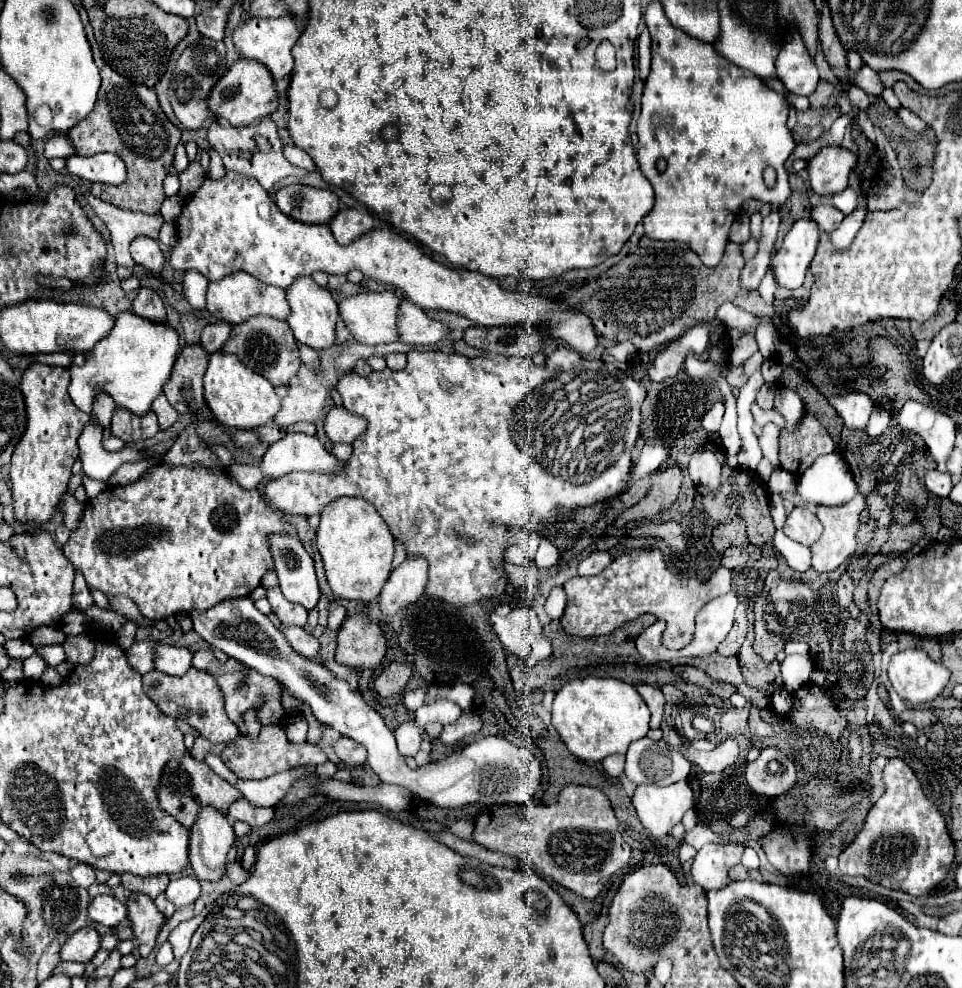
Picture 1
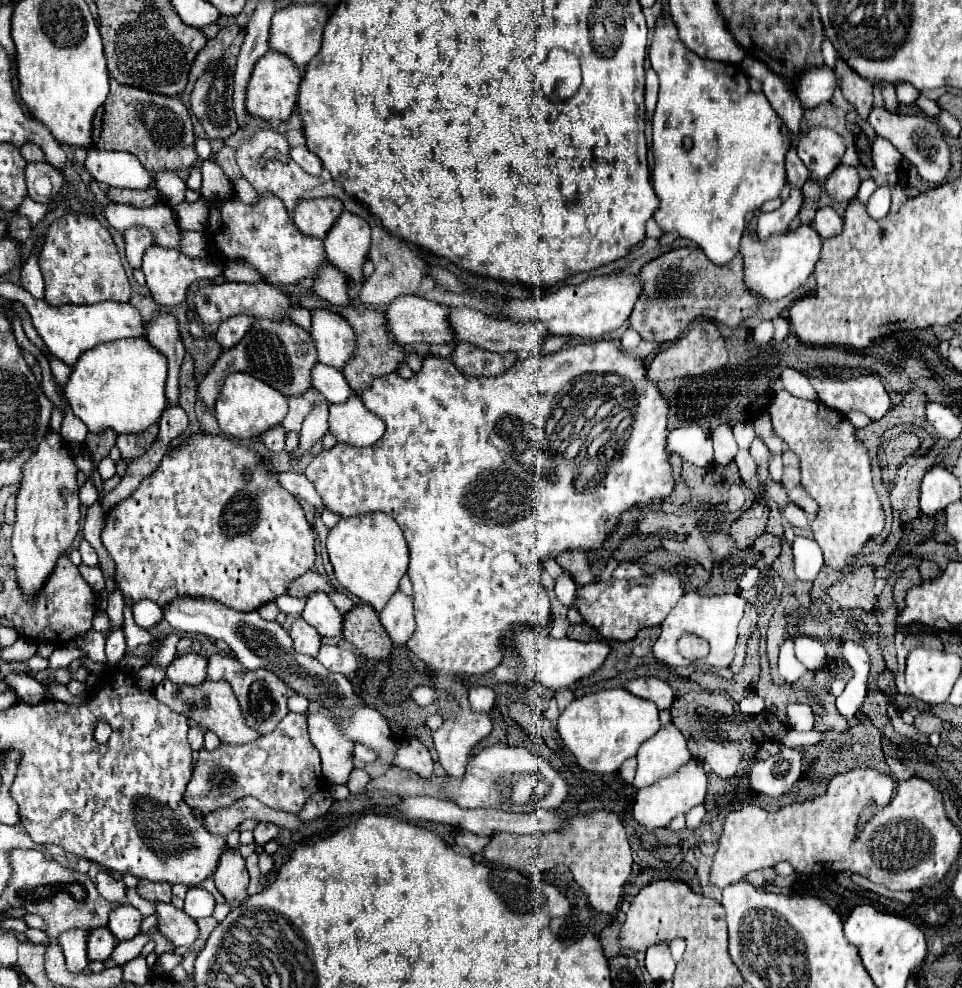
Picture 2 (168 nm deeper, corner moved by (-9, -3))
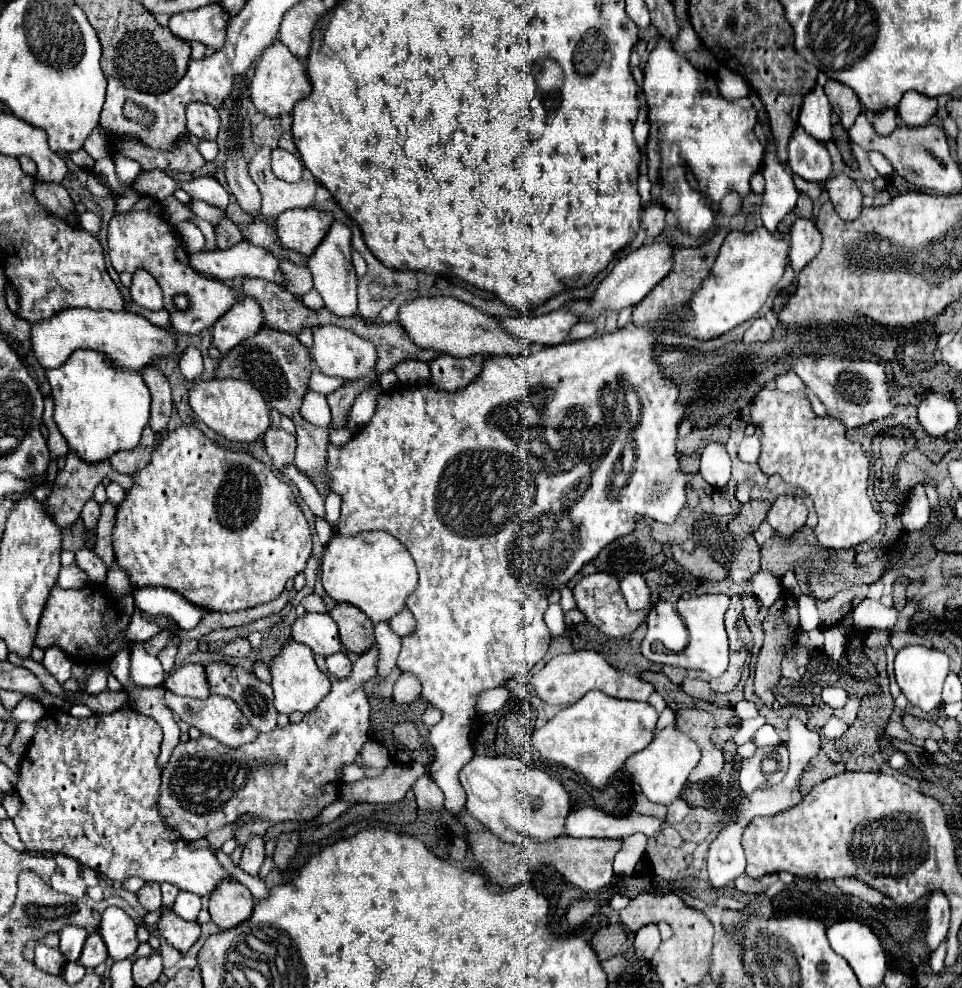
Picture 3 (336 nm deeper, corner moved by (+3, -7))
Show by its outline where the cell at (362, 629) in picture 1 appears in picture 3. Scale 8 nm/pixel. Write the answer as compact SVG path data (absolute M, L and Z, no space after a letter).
M336 605L330 611L330 617L338 623L342 647L350 653L362 655L368 647L374 645L374 625L372 621L354 605Z

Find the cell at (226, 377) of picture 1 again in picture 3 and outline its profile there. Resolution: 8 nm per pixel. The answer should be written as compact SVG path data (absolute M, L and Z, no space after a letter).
M210 379L196 383L190 389L190 405L200 421L204 421L210 429L228 441L252 443L260 439L270 427L270 409L264 397L252 385L240 379Z

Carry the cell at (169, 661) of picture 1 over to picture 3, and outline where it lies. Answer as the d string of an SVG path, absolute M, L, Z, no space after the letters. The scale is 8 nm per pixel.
M198 663L182 665L176 671L172 671L168 679L164 681L164 689L176 695L186 695L186 697L196 697L196 699L206 699L210 695L204 667Z

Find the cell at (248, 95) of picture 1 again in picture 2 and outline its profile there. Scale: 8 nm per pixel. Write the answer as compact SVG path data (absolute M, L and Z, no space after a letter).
M268 51L254 67L250 83L248 83L248 93L246 93L246 103L248 103L248 113L252 117L262 117L266 121L288 121L296 101L298 101L298 91L300 91L300 69L288 59L288 55L278 53L278 51Z

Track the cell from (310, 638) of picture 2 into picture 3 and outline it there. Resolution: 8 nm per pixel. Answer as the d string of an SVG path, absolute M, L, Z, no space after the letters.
M288 639L280 651L276 653L276 657L268 663L270 675L272 675L272 689L274 689L274 705L280 713L292 713L292 711L300 711L300 713L308 713L312 711L330 691L330 679L326 677L326 673L322 673L316 663L314 663L314 653L312 649L308 649L308 645L298 643L294 639Z

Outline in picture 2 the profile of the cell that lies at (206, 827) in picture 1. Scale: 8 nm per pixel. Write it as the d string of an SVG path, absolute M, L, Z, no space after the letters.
M228 847L224 849L214 873L214 883L216 889L224 895L226 903L240 903L248 897L248 871L238 851L232 851Z

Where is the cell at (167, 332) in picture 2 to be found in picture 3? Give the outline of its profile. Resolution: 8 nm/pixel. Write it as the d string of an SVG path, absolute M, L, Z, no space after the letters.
M146 365L142 369L142 377L152 393L152 411L150 411L150 427L152 431L166 433L166 425L172 413L172 395L170 395L170 383L166 375L156 365Z

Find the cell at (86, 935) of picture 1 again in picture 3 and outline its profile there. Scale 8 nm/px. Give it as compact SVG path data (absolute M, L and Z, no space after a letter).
M98 931L90 933L86 943L84 943L84 949L82 949L82 955L80 955L78 963L86 969L92 969L92 967L104 963L106 959L108 959L108 949L106 949L100 933Z

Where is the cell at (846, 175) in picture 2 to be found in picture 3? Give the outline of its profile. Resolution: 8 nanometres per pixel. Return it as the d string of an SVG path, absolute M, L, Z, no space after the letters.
M844 173L832 175L830 179L826 179L824 189L830 195L830 201L834 203L838 215L846 221L856 219L856 215L862 209L862 193L858 189L858 185Z

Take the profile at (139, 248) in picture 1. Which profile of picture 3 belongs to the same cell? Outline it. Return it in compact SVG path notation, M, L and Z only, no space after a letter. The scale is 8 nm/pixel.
M140 269L134 273L130 293L132 293L134 303L144 307L144 309L160 311L164 307L164 295L162 295L160 283L146 269Z

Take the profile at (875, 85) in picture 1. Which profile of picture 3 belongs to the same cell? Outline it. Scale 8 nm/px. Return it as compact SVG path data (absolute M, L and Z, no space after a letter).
M918 91L906 93L898 103L898 115L904 119L906 125L924 125L936 113L936 99L920 95Z

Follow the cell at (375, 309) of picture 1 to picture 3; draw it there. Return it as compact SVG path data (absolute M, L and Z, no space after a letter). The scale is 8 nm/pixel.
M418 297L406 301L398 309L396 319L410 341L420 349L434 349L438 353L446 353L452 357L468 357L468 355L518 355L526 353L526 347L520 347L514 339L508 339L500 327L496 327L496 319L488 313L474 309L468 303L462 303L454 297Z

